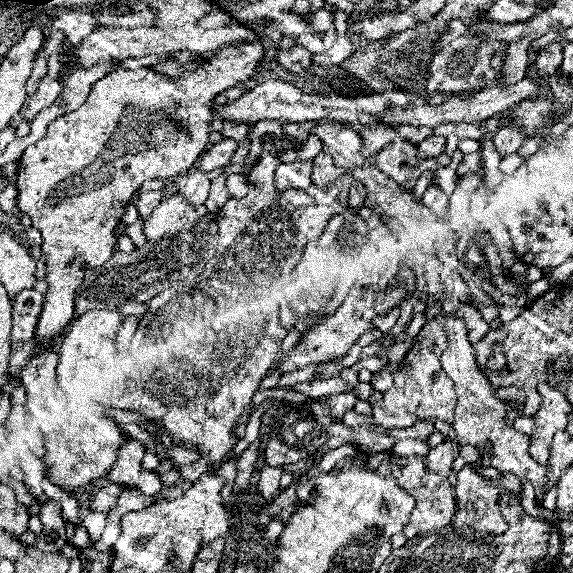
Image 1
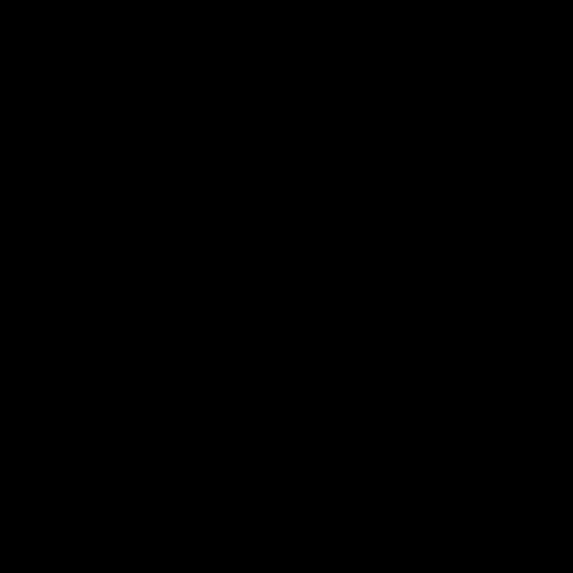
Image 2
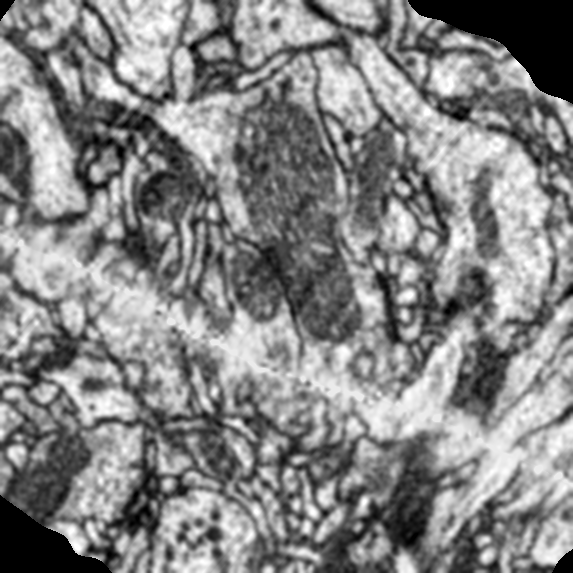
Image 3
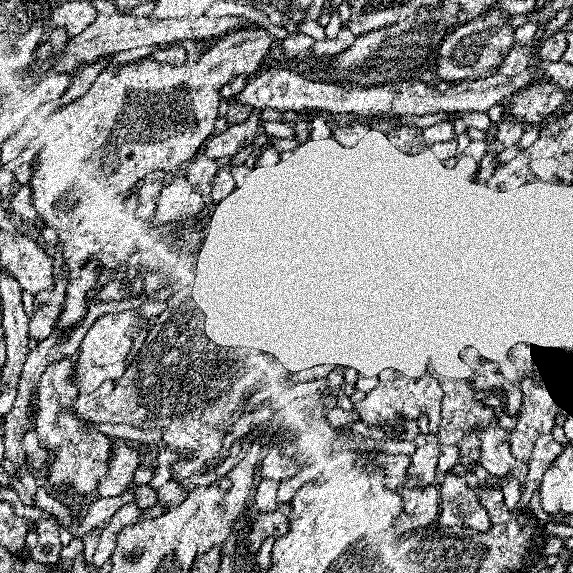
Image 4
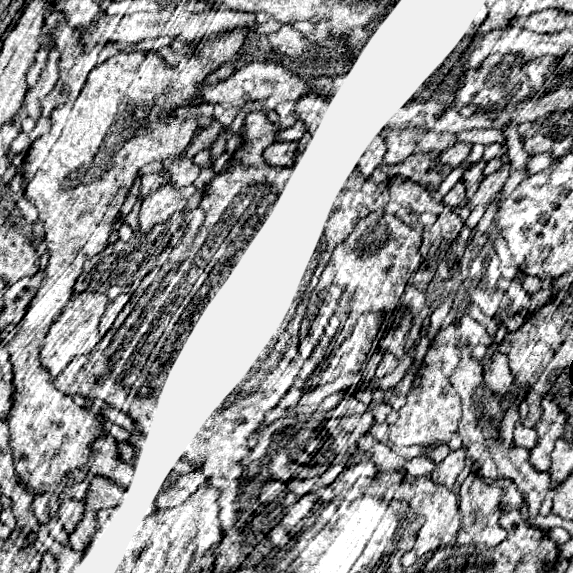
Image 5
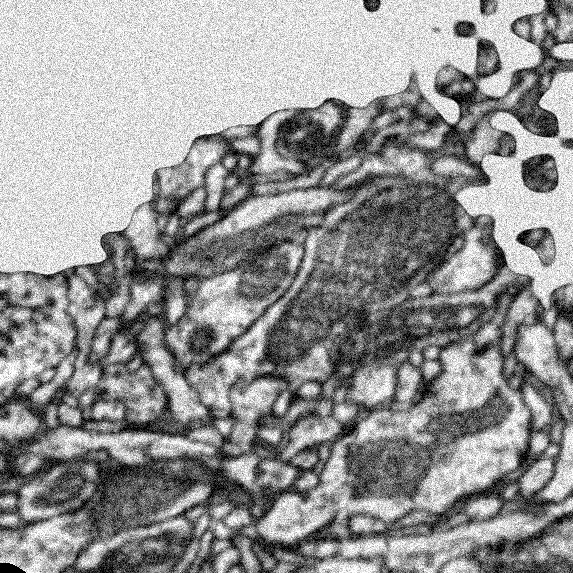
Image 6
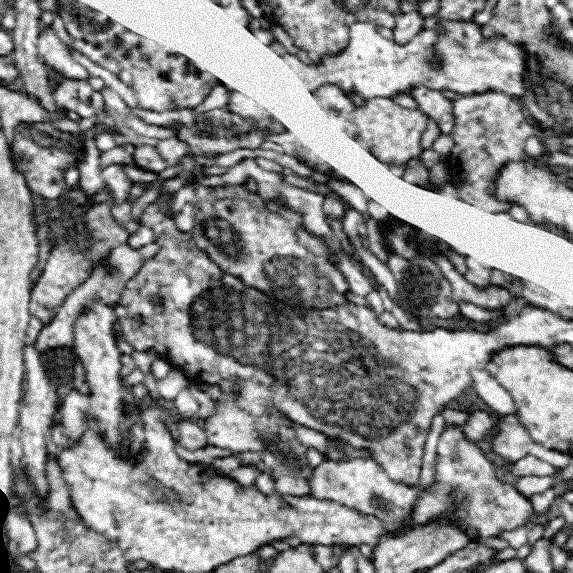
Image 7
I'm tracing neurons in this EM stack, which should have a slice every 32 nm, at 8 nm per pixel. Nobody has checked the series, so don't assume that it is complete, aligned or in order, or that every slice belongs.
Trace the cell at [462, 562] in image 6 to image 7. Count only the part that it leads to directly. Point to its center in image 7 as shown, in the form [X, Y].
[19, 527]

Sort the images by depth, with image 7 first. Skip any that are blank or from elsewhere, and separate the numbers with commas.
7, 3, 5, 1, 4, 6

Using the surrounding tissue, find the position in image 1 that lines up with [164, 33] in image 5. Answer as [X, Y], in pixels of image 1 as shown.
[168, 47]

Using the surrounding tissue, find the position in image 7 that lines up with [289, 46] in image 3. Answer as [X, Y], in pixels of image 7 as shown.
[431, 481]

